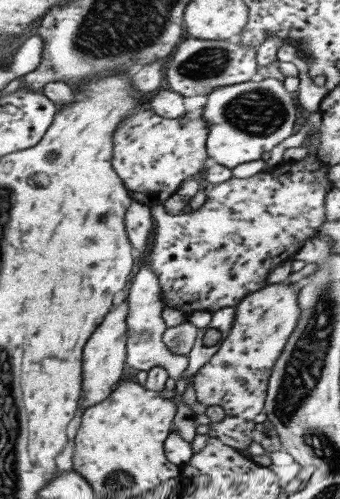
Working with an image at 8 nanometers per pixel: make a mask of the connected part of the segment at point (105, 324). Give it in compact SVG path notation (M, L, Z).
M124 299L119 303L114 303L109 313L102 319L97 326L96 331L90 335L88 343L84 345L82 351L82 402L77 407L85 410L92 407L96 403L100 403L102 399L110 396L114 387L118 385L122 377L122 367L125 362L125 343L126 343L126 311L128 309L128 301Z

